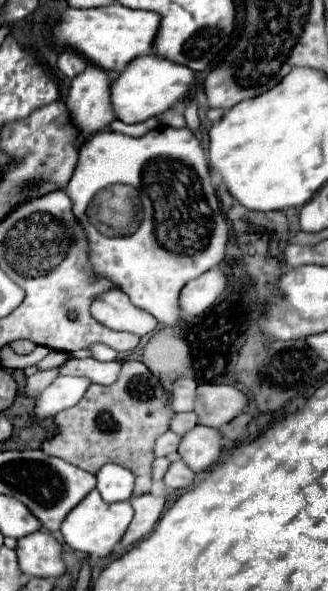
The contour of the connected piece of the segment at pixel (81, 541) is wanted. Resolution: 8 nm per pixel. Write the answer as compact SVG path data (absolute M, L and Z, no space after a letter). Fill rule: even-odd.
M98 489L90 491L88 497L84 497L64 519L62 523L62 535L68 547L72 547L74 551L82 551L88 555L96 555L96 557L106 557L112 553L112 549L116 547L116 543L122 539L122 535L126 533L130 521L132 521L132 505L128 501L122 503L104 503Z

